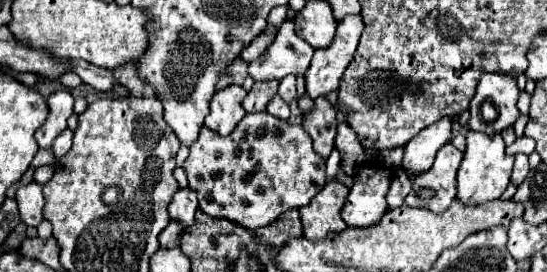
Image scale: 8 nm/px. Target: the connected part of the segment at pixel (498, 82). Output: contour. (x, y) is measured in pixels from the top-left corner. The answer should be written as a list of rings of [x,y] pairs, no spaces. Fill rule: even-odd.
[[[485,73],[481,81],[477,83],[477,93],[469,105],[471,119],[469,129],[473,131],[485,131],[485,133],[499,133],[505,127],[513,125],[519,117],[517,109],[517,97],[519,87],[515,77],[509,77],[509,73]],[[491,103],[497,111],[497,117],[493,121],[485,121],[481,115],[481,105]]]

